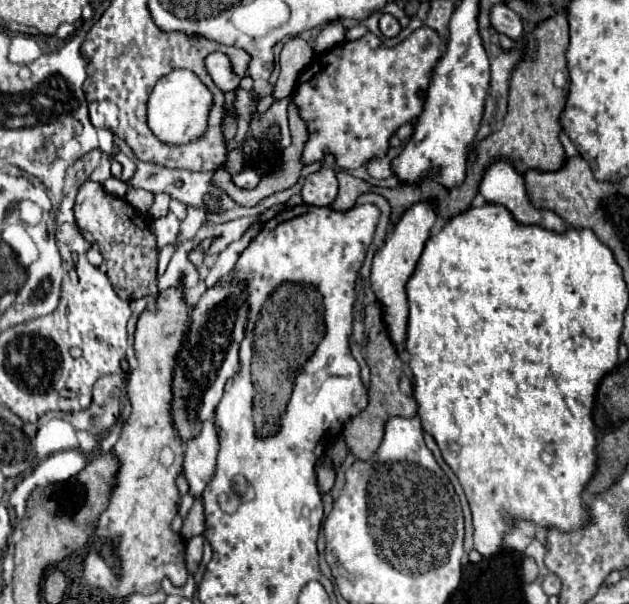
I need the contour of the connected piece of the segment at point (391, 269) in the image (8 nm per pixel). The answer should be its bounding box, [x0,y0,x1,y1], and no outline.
[370,203,438,351]

